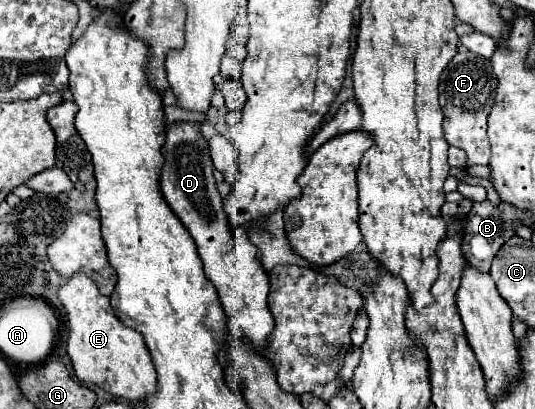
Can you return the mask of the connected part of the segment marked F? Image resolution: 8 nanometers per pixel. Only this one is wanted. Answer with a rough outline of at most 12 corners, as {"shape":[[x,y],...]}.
{"shape":[[457,52],[441,74],[443,132],[489,164],[491,60]]}

